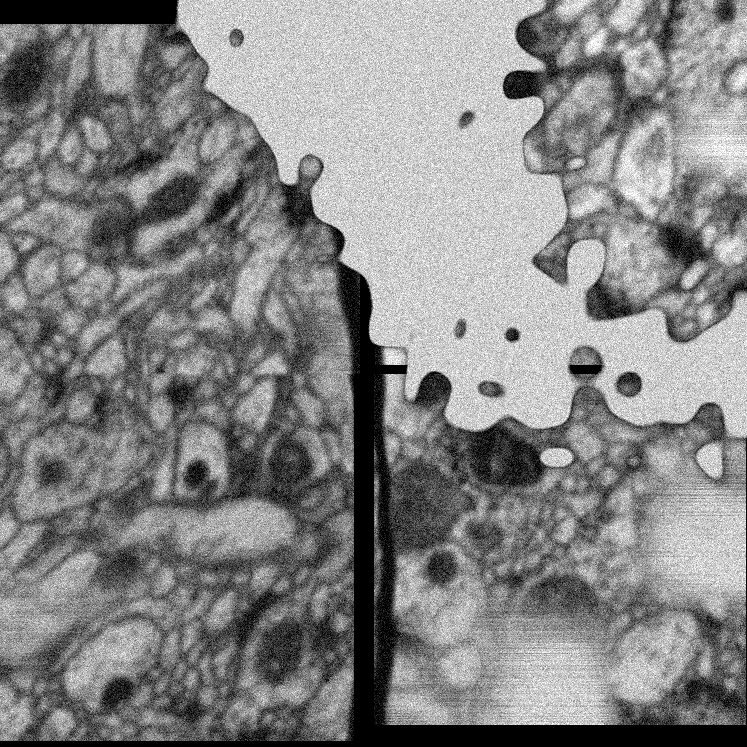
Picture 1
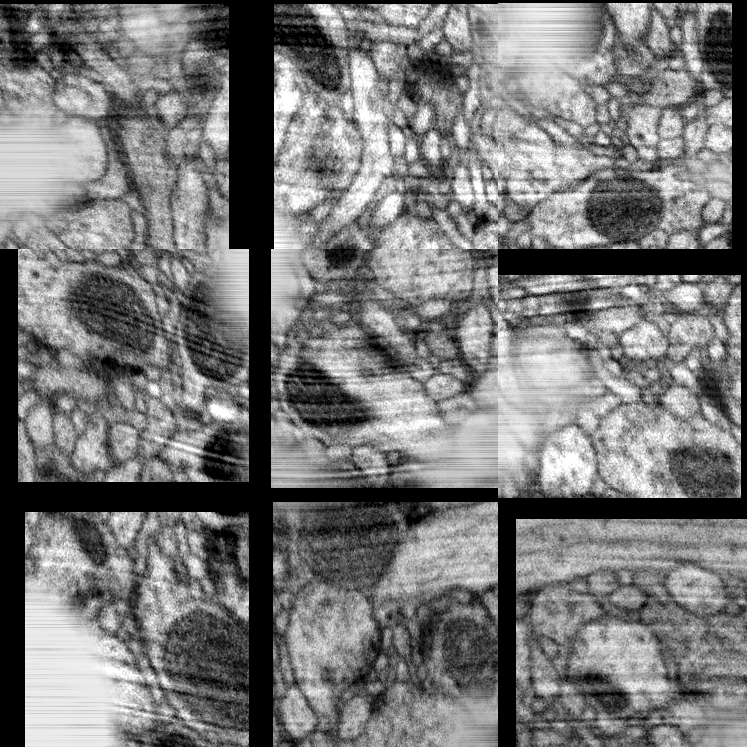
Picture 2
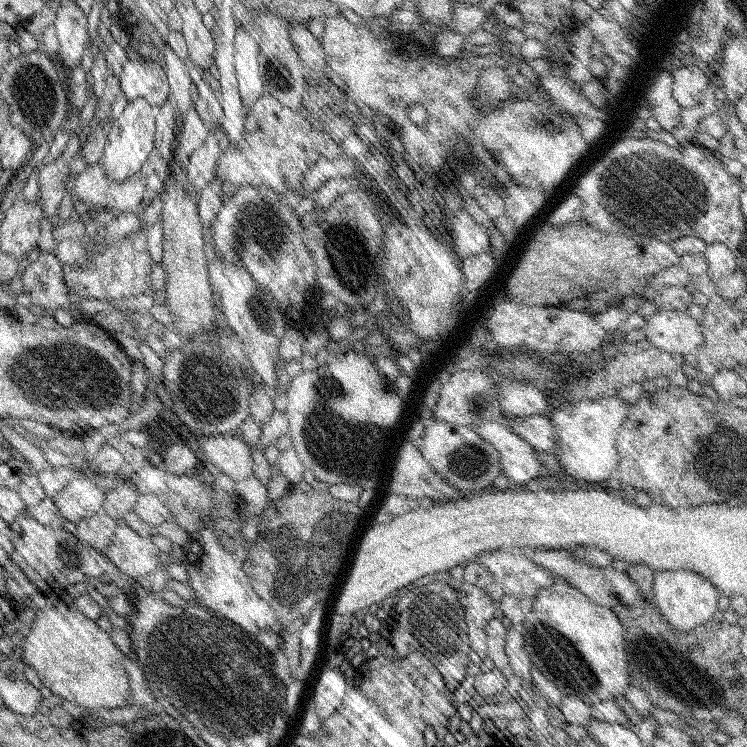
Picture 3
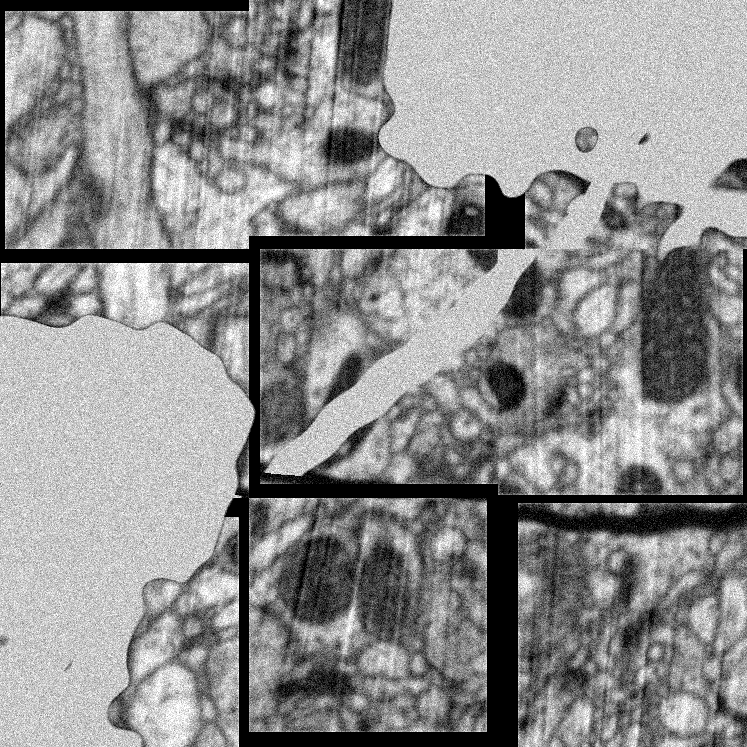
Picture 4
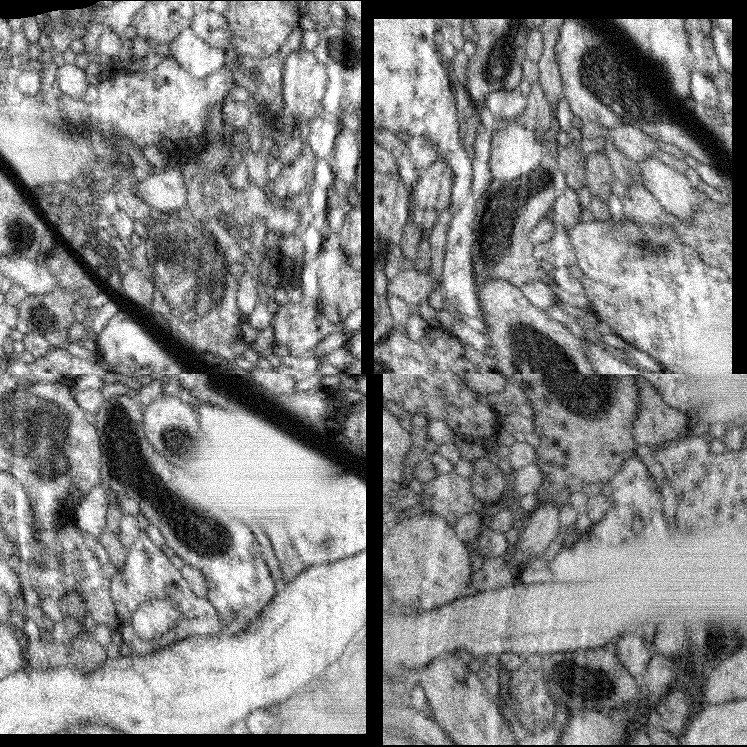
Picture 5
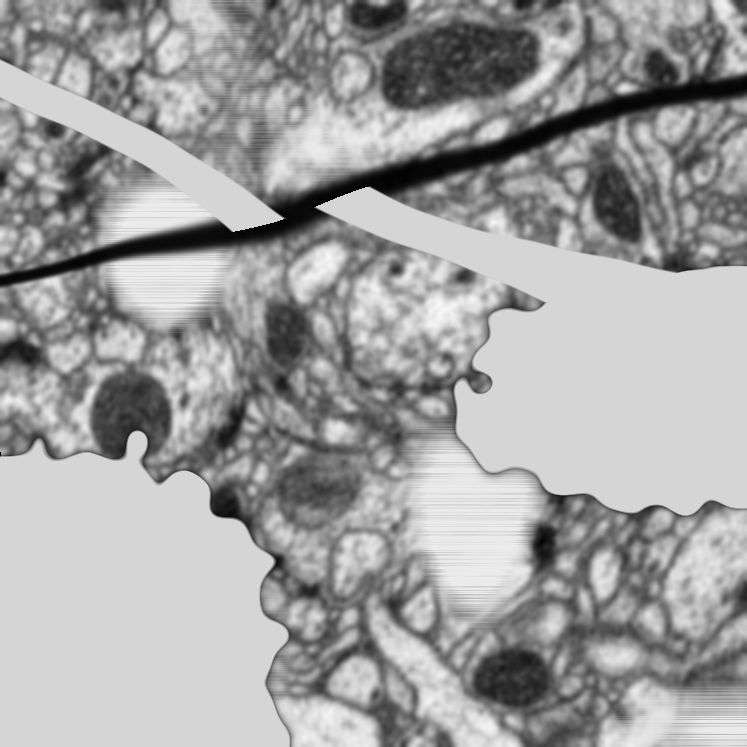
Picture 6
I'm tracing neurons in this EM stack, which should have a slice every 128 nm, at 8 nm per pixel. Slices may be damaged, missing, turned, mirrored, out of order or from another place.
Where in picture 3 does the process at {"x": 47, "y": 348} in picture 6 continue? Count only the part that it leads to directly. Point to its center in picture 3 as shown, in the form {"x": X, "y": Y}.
{"x": 675, "y": 332}

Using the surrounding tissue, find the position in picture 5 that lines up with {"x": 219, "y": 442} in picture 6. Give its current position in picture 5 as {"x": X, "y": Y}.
{"x": 148, "y": 382}

